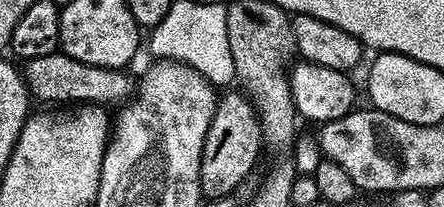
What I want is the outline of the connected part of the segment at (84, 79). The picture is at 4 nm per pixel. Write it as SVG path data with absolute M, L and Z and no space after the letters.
M57 51L50 55L42 55L38 59L24 61L22 65L24 82L28 84L28 92L33 98L40 101L72 101L81 105L103 105L105 107L120 107L133 96L134 81L127 77L124 69L107 69L106 67L94 67L90 63L82 63L74 59L68 53Z

